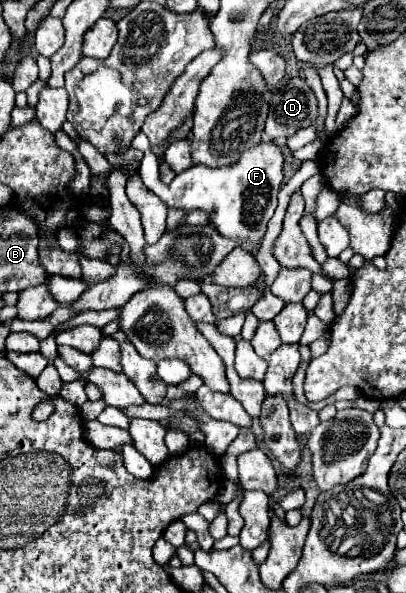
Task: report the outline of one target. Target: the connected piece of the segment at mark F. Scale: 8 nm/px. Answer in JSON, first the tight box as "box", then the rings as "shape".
{"box":[131,131,283,243],"shape":[[[142,131],[132,140],[131,148],[140,149],[145,153],[139,165],[141,179],[169,207],[183,207],[185,211],[203,209],[211,213],[213,225],[225,237],[239,239],[239,241],[251,239],[253,243],[263,239],[267,223],[275,213],[277,191],[283,181],[283,153],[275,143],[261,141],[257,147],[247,149],[247,153],[241,153],[241,157],[233,165],[225,165],[225,167],[193,165],[181,171],[179,175],[175,175],[175,179],[169,185],[159,181],[157,158],[152,153],[150,142]]]}

